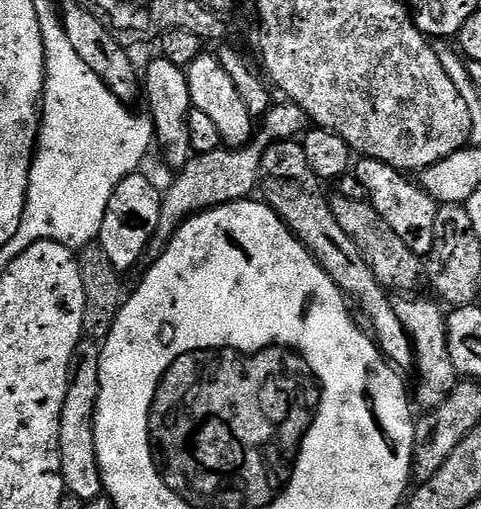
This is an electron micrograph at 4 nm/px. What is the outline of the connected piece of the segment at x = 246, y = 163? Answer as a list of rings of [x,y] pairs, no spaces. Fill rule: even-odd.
[[[288,99],[282,100],[282,102],[282,105],[280,103],[274,104],[265,114],[249,144],[243,145],[239,149],[222,147],[215,151],[190,156],[189,161],[174,176],[177,178],[170,183],[169,190],[167,188],[164,190],[161,198],[159,227],[155,231],[147,250],[150,258],[156,259],[164,251],[169,240],[175,235],[177,228],[187,218],[202,213],[204,209],[214,209],[220,205],[243,201],[254,196],[263,176],[261,160],[267,146],[274,145],[276,141],[294,140],[307,125],[306,115],[298,105],[294,105]]]

